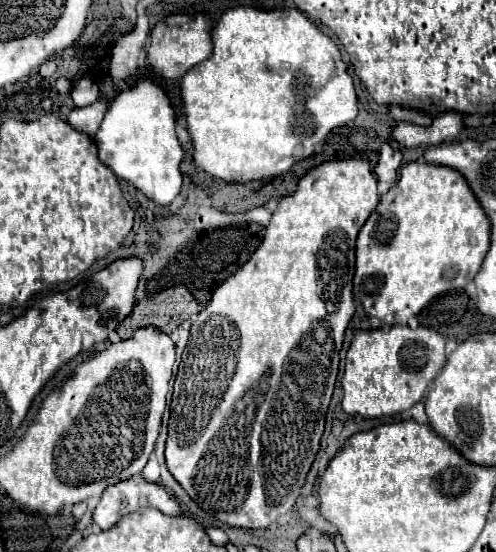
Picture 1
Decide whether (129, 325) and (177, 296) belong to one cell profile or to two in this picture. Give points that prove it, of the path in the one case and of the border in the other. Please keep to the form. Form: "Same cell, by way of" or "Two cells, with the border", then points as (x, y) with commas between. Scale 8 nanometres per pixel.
Same cell, by way of (151, 307)

